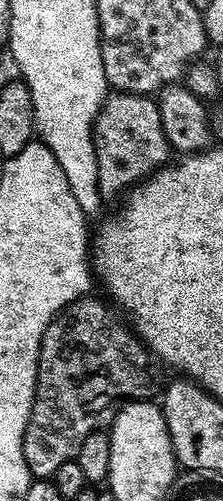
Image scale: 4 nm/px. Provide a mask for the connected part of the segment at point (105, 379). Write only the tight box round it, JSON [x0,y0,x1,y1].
[23,296,160,479]

